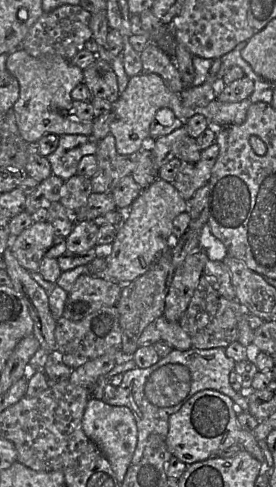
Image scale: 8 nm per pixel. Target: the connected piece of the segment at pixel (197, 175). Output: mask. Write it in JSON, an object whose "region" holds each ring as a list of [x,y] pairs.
{"region":[[[215,142],[202,151],[198,162],[181,162],[172,185],[184,200],[188,202],[198,189],[209,183],[218,155],[219,146]]]}

